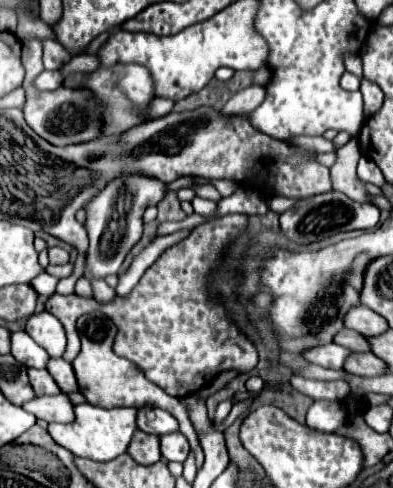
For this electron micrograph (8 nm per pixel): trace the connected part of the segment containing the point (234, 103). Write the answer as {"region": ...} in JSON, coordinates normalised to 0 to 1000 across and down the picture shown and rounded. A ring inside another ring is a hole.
{"region":[[[634,176],[613,189],[603,189],[573,217],[567,217],[567,234],[628,234],[644,230],[674,197],[674,180],[669,176]]]}

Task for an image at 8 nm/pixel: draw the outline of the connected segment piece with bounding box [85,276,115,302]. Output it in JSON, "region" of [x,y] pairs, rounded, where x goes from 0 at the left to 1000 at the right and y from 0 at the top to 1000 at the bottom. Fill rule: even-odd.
{"region":[[[216,566],[232,586],[237,586],[237,611],[252,619],[277,619],[293,611],[293,594],[282,586],[272,586],[267,574],[232,574],[232,566]]]}

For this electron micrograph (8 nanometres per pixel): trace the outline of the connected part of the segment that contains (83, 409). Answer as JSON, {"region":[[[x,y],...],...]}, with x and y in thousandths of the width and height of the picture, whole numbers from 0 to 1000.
{"region":[[[221,824],[191,832],[191,861],[181,869],[125,869],[125,889],[130,898],[186,926],[201,939],[226,939],[247,947],[277,947],[308,930],[318,930],[338,885],[349,881],[344,873],[344,836],[282,836],[262,840],[252,832],[232,832]]]}

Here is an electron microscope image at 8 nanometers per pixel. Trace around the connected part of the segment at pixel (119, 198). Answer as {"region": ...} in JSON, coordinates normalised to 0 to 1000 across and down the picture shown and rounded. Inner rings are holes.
{"region":[[[303,361],[303,369],[282,369],[282,377],[272,377],[272,385],[262,385],[262,393],[252,393],[252,402],[242,402],[242,410],[226,410],[211,430],[221,434],[221,451],[216,451],[216,467],[226,480],[226,525],[221,525],[221,549],[237,557],[242,570],[267,570],[272,561],[298,561],[323,516],[354,496],[359,480],[364,480],[364,430],[374,422],[399,422],[425,398],[425,377],[415,377],[410,369],[384,369],[384,361]]]}

